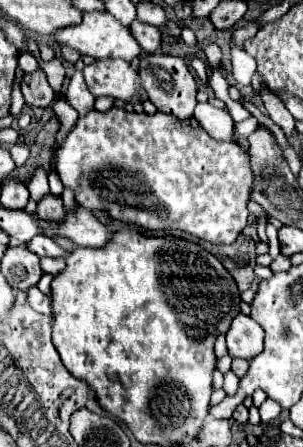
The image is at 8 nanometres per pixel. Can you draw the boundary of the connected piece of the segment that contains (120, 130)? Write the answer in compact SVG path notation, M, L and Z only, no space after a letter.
M120 106L80 116L58 150L56 168L64 186L74 190L74 200L90 210L106 210L116 220L150 230L182 230L212 244L232 244L244 230L248 218L246 204L252 198L256 178L248 148L242 148L238 142L214 140L196 118L178 120L164 112L148 116L126 112Z

